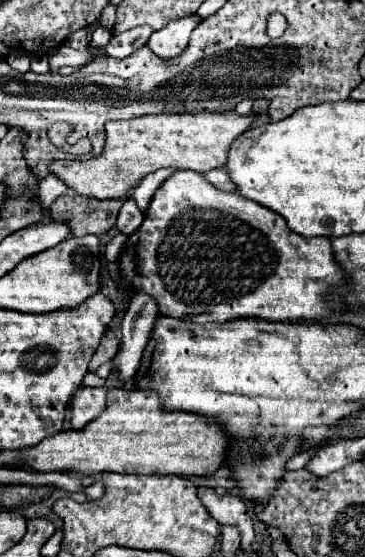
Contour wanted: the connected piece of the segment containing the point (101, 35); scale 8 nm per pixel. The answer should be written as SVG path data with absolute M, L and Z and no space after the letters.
M98 25L98 27L92 31L92 41L90 41L90 45L92 45L92 47L104 47L104 45L110 41L110 35L112 35L110 31L106 31L104 27Z

